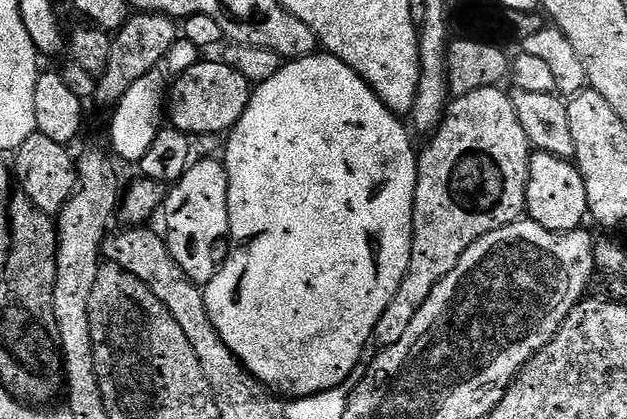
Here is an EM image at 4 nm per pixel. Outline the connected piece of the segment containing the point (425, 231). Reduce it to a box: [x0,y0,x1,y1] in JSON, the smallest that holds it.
[372,87,531,349]

